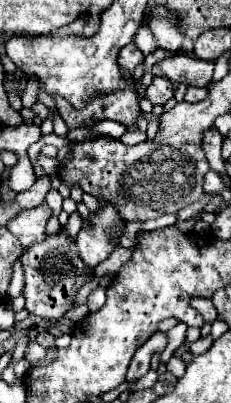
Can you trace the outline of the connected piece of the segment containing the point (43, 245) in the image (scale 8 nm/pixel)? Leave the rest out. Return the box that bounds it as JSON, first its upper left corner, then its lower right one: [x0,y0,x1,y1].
[20,227,92,319]

